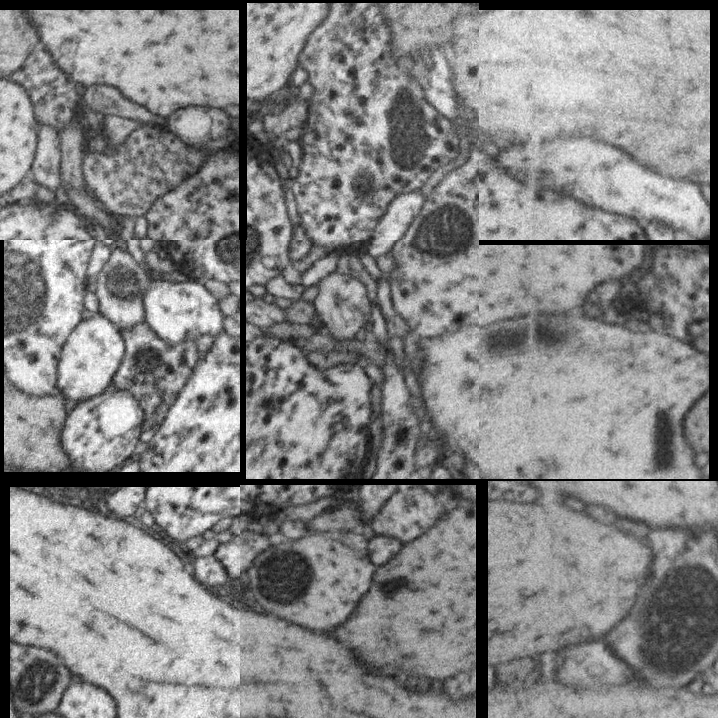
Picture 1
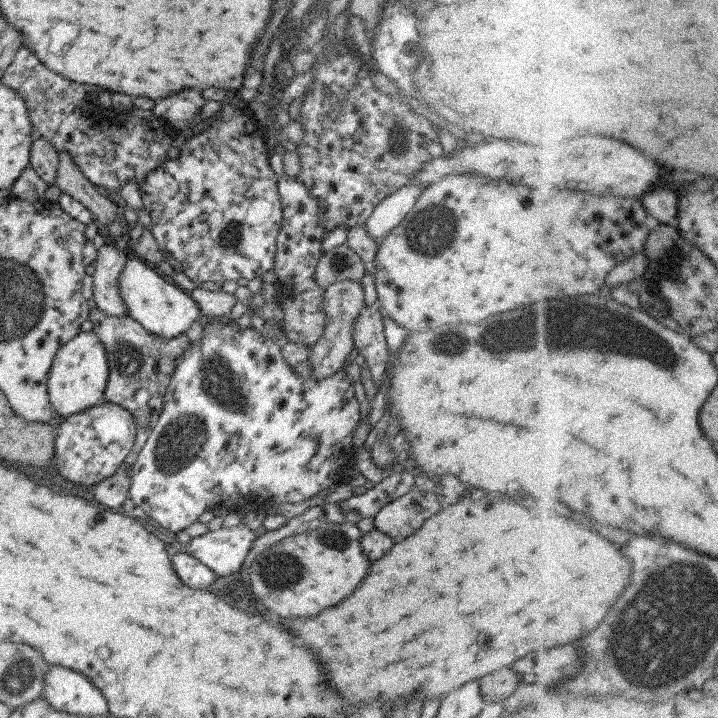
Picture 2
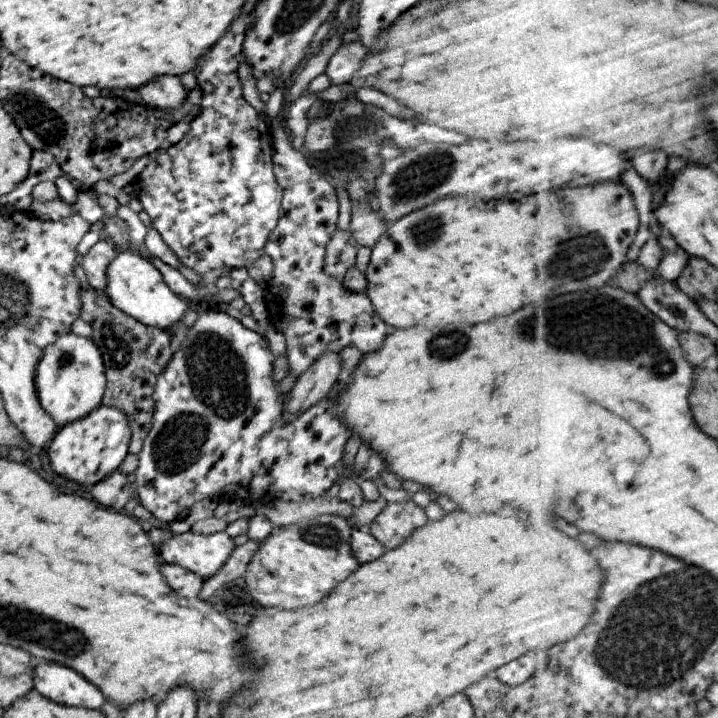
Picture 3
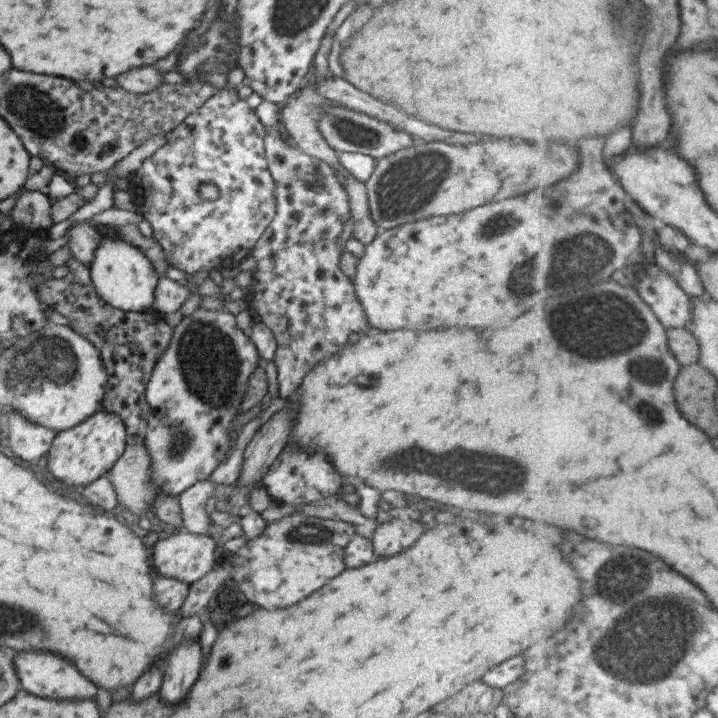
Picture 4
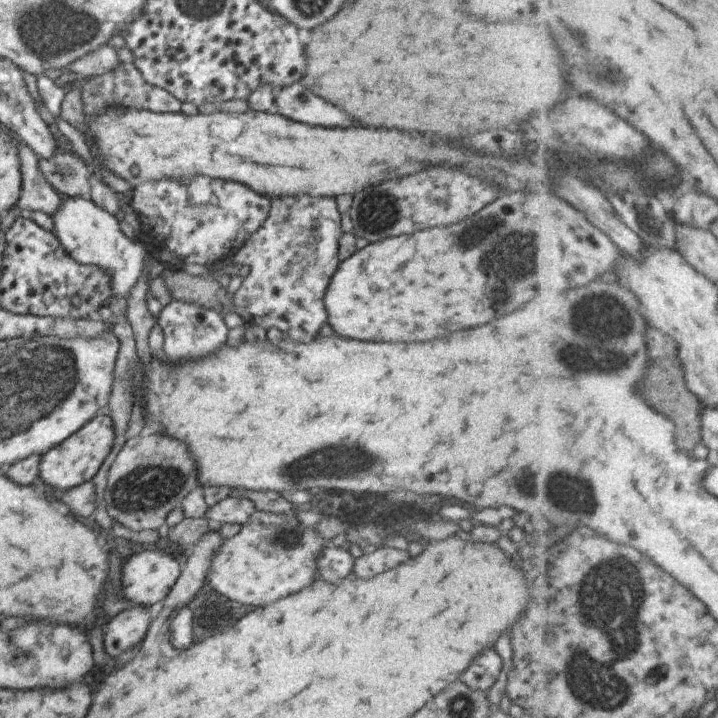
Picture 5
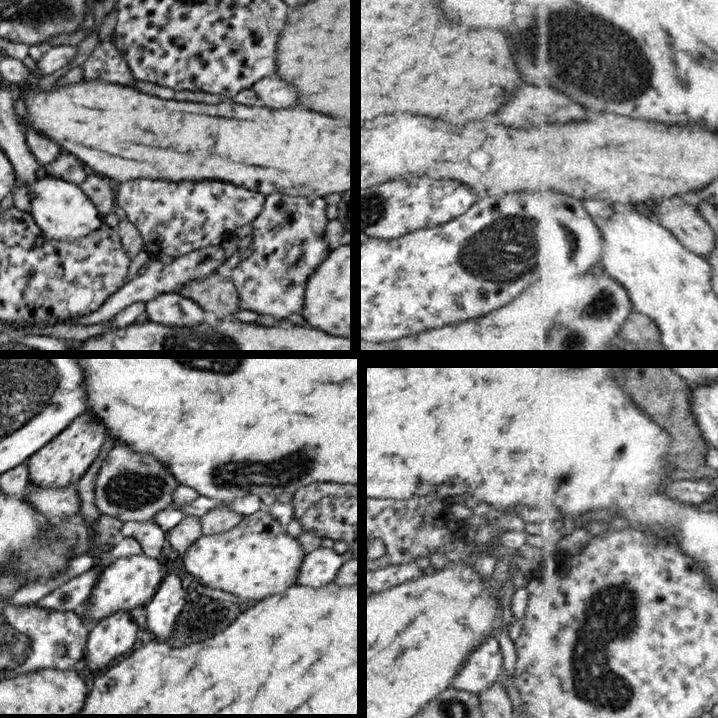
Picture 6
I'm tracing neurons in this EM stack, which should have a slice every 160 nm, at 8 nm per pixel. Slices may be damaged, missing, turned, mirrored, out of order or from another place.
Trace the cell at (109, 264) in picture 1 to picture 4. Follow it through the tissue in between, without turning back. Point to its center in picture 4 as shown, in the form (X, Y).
(83, 238)

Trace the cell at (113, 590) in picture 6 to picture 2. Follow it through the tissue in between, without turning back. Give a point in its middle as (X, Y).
(222, 551)

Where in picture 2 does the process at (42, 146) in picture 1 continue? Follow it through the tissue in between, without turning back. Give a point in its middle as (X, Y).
(43, 158)

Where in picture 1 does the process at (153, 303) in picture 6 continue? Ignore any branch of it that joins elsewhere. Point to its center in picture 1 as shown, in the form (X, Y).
(260, 428)

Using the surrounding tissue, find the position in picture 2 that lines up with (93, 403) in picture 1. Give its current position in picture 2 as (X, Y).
(89, 410)

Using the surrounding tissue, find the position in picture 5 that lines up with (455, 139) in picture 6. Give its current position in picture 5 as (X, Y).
(454, 149)

